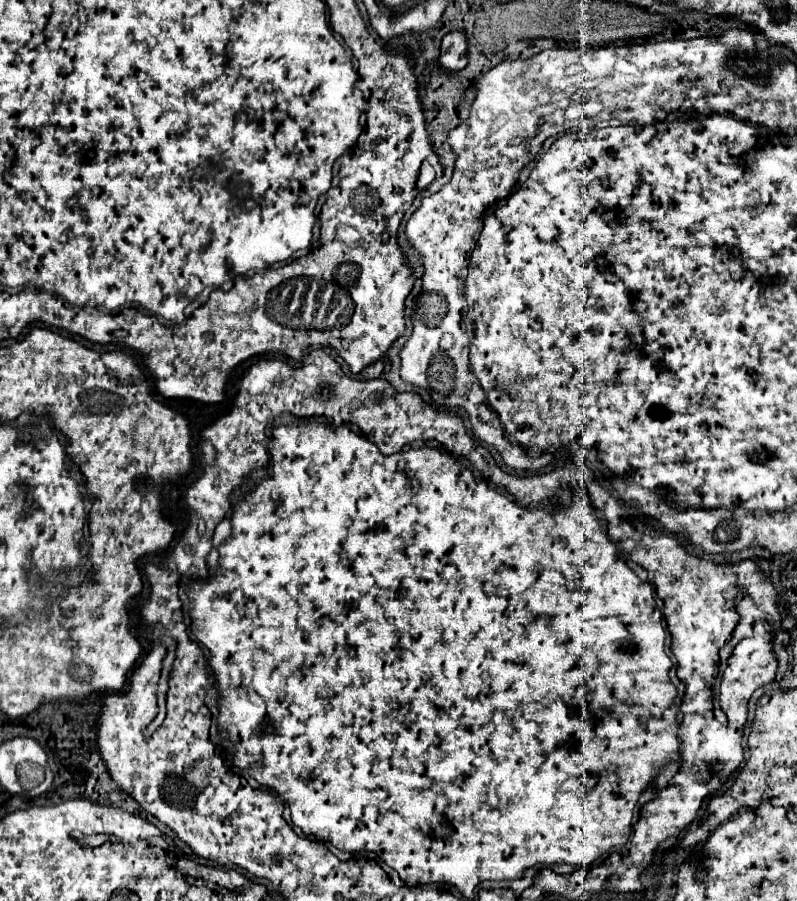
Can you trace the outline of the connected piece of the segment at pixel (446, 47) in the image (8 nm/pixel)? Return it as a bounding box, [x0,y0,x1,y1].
[440,32,468,74]

